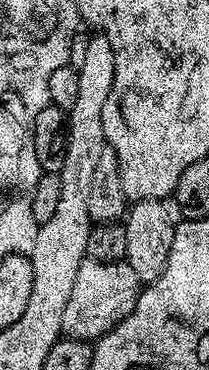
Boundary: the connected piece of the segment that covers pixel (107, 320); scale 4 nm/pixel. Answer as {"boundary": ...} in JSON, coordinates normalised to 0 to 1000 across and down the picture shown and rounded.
{"boundary":[[[435,695],[407,697],[354,759],[354,792],[316,814],[316,846],[297,846],[297,897],[321,914],[455,922],[574,876],[641,835],[679,768],[660,743],[598,705],[493,711]]]}

